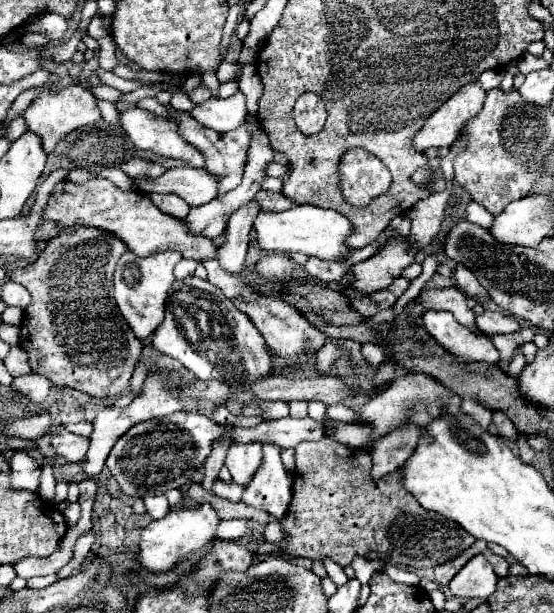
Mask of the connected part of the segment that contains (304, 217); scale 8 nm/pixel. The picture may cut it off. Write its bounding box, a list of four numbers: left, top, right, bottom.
[252,206,350,260]

